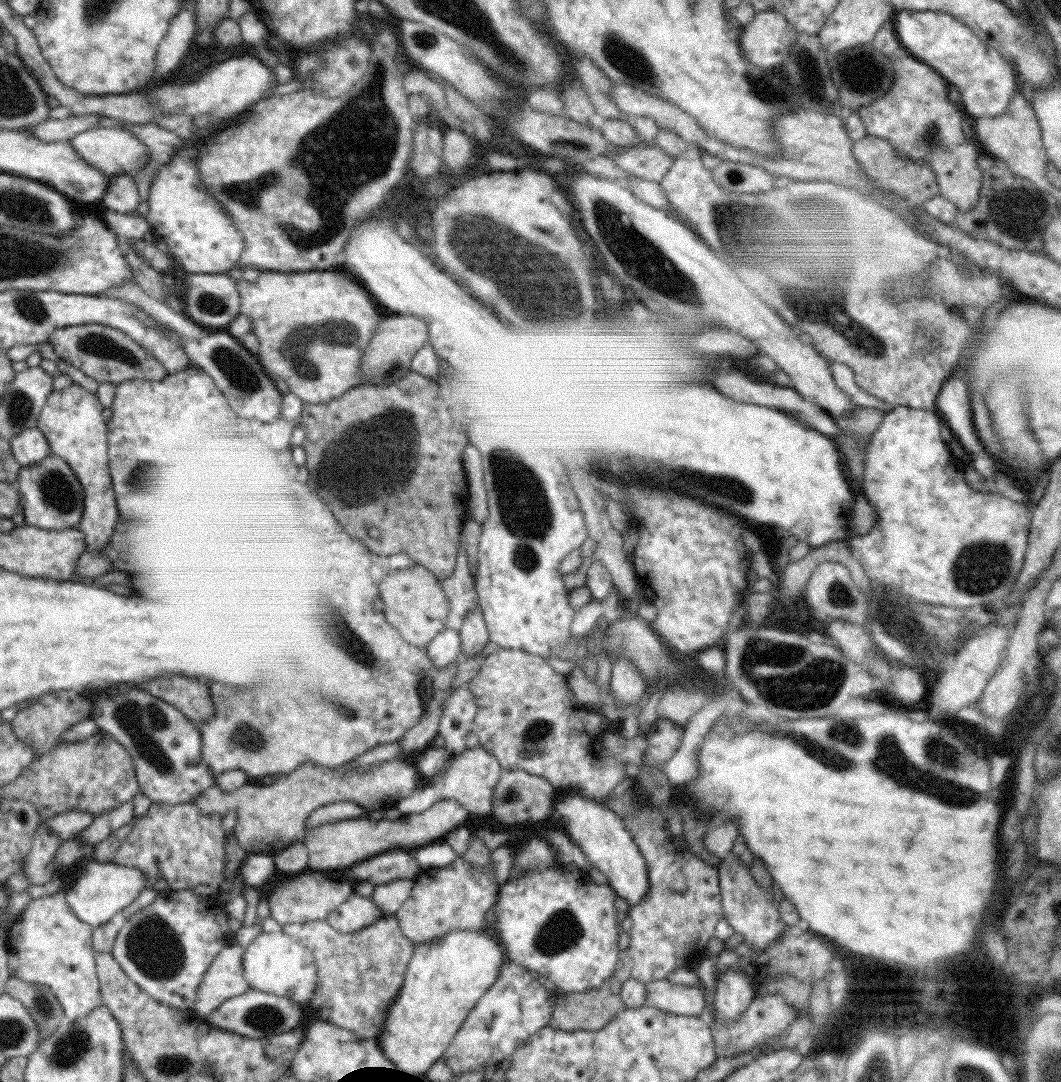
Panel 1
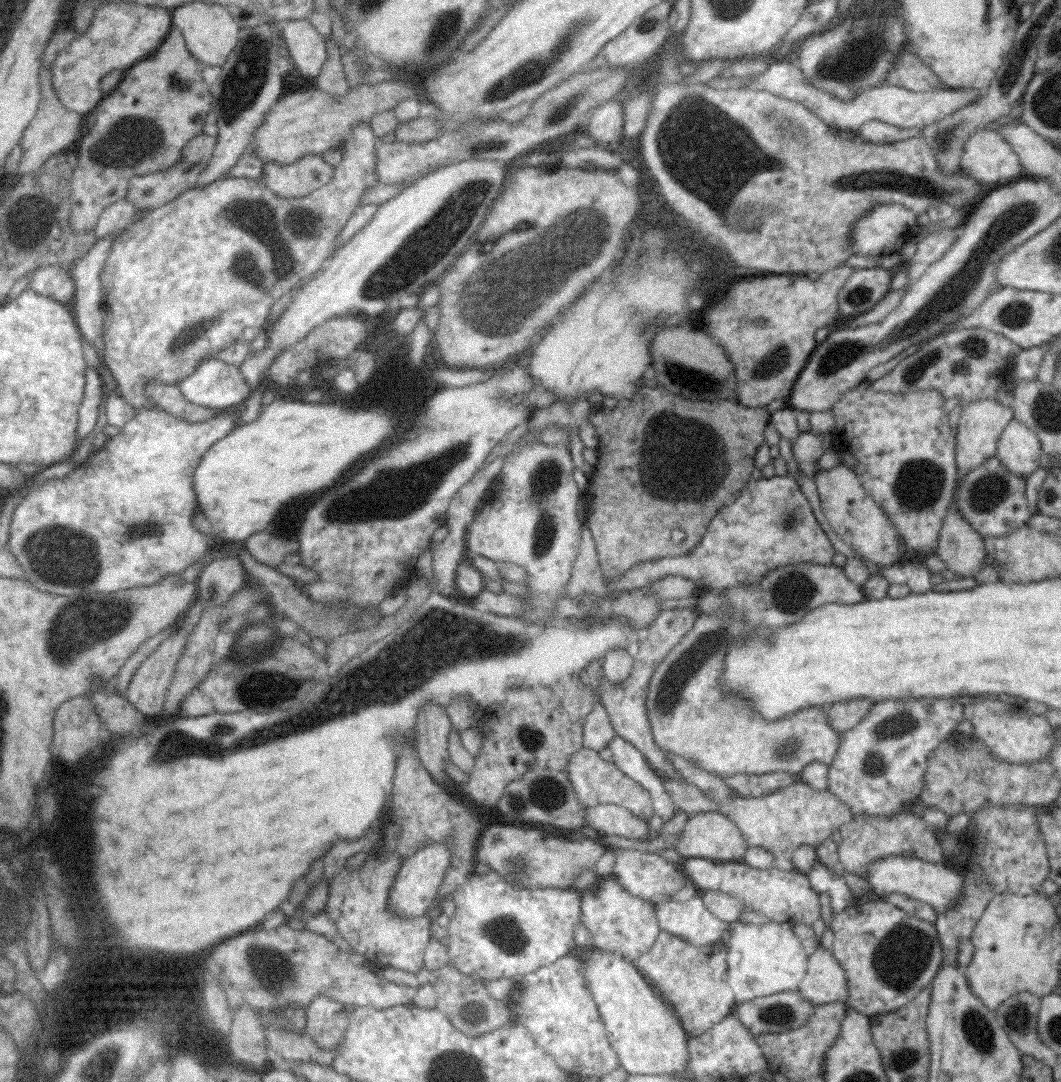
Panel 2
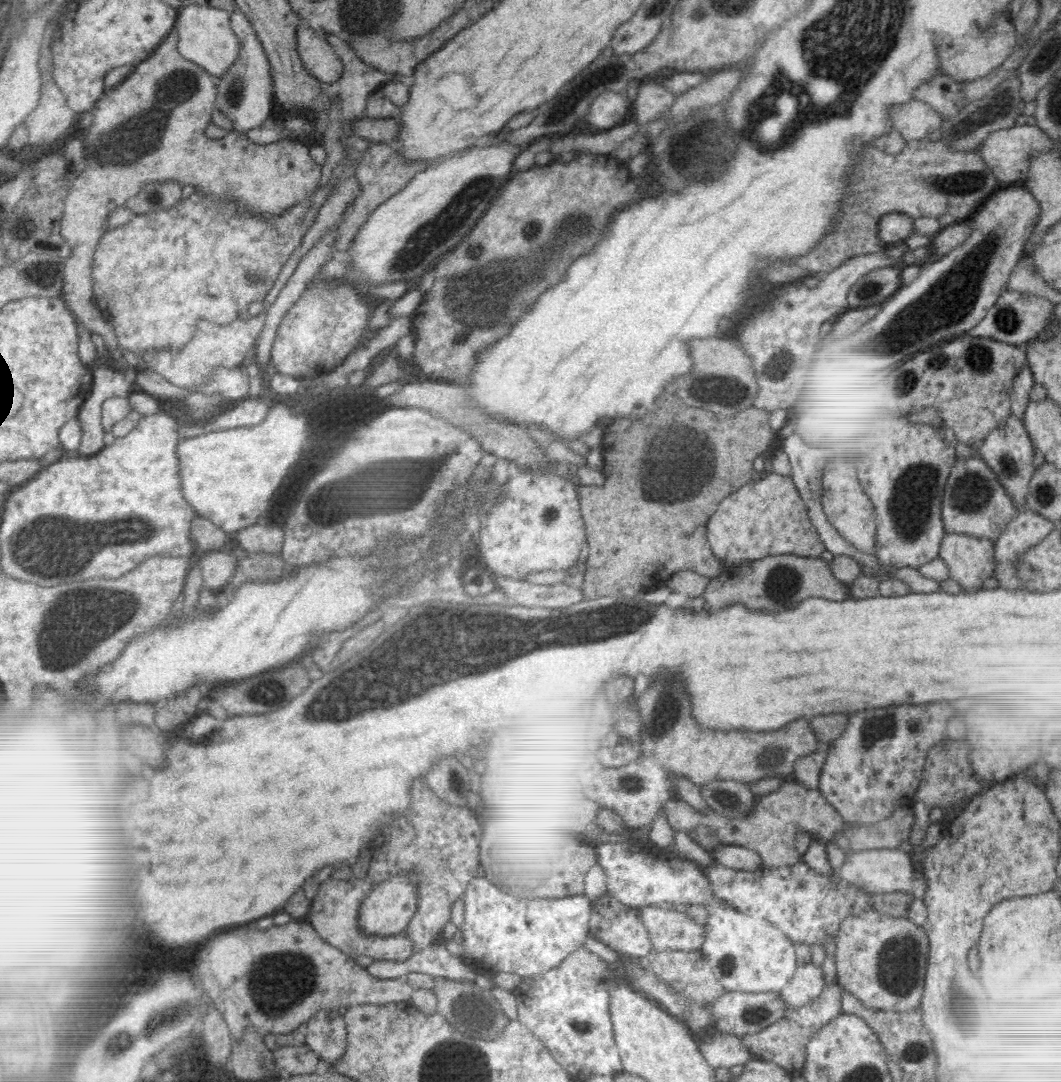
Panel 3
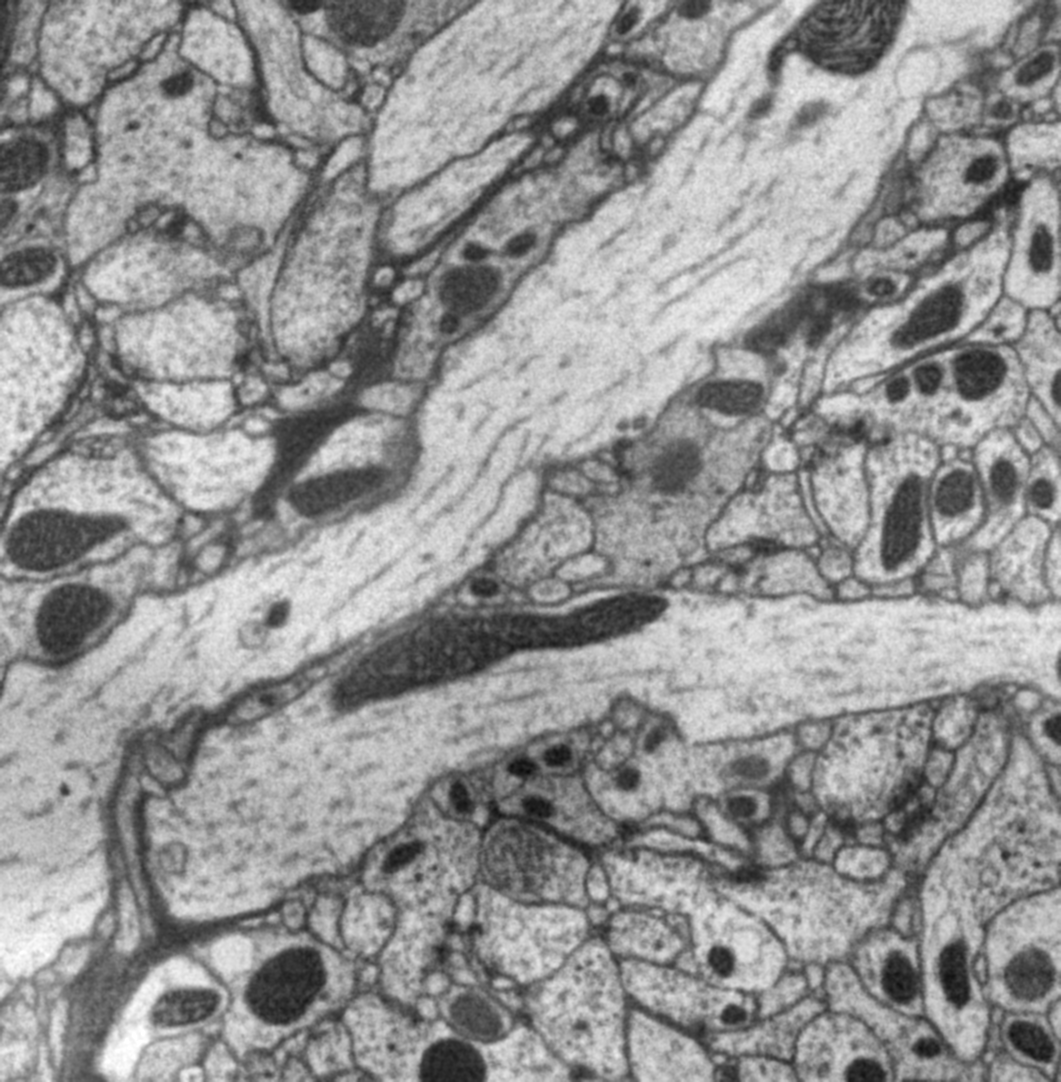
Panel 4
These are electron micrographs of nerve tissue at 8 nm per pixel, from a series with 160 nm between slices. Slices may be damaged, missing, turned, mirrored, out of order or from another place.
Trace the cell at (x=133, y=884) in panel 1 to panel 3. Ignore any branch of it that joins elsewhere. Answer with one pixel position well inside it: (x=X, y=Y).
(x=876, y=871)

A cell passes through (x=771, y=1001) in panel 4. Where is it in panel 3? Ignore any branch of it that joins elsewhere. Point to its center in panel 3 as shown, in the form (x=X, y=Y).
(x=807, y=986)

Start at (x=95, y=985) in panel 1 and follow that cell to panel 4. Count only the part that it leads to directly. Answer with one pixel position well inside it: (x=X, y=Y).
(x=1033, y=948)

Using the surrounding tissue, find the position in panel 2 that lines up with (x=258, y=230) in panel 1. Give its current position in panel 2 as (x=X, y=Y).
(x=802, y=230)

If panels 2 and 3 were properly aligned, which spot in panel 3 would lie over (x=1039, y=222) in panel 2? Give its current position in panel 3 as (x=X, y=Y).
(x=1039, y=222)

